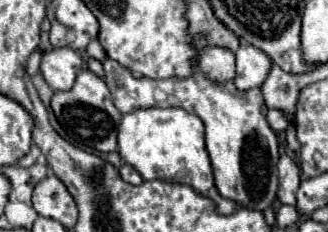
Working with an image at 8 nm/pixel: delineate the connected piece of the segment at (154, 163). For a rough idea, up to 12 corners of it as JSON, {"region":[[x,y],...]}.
{"region":[[183,108],[125,114],[119,154],[143,176],[217,194],[203,122]]}

